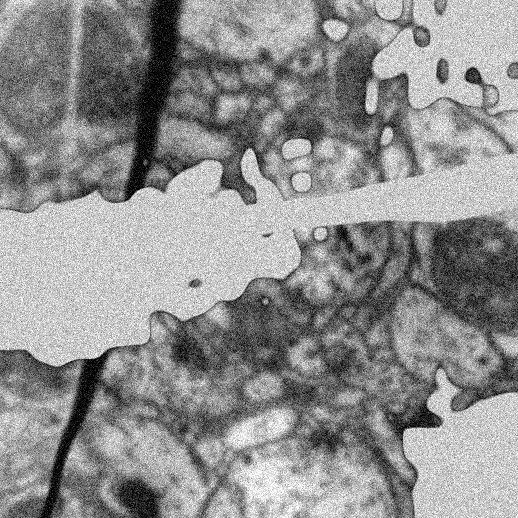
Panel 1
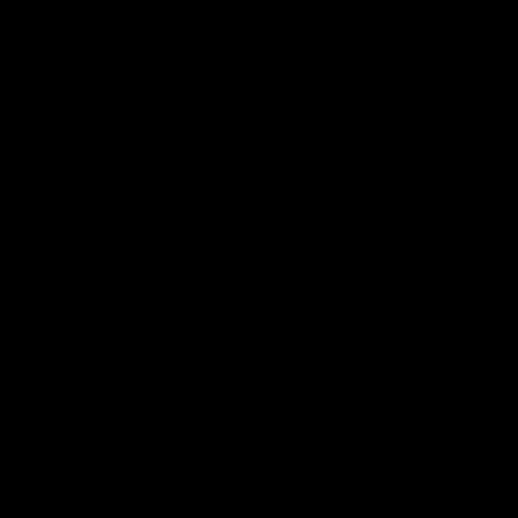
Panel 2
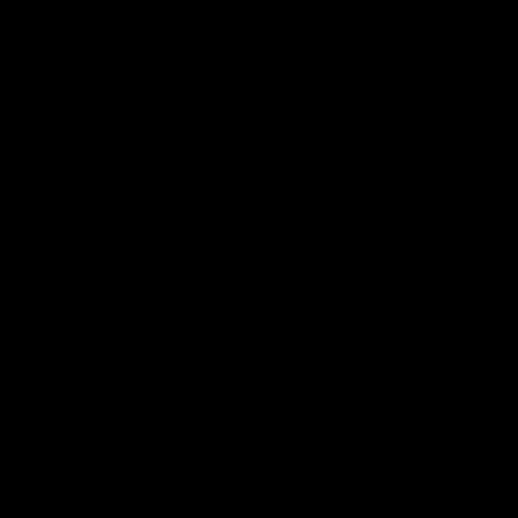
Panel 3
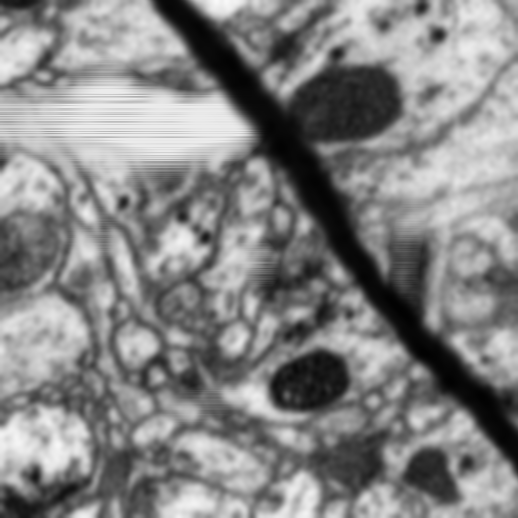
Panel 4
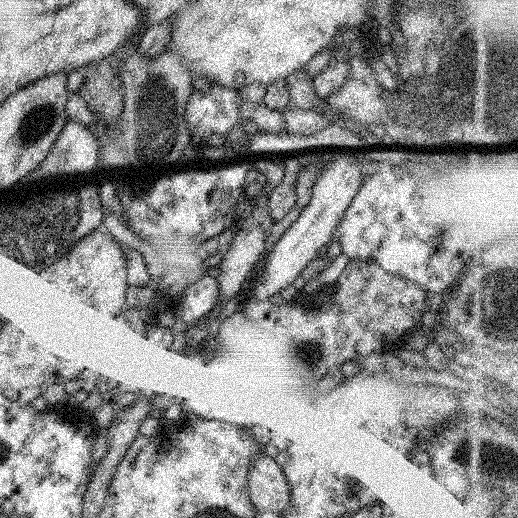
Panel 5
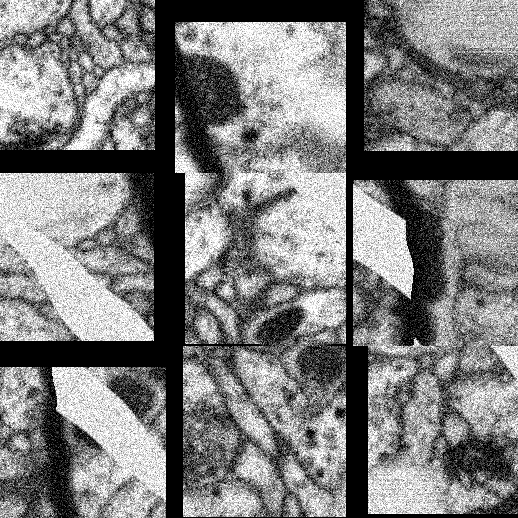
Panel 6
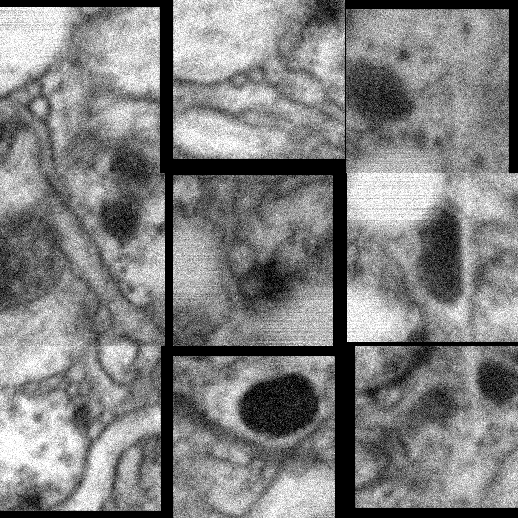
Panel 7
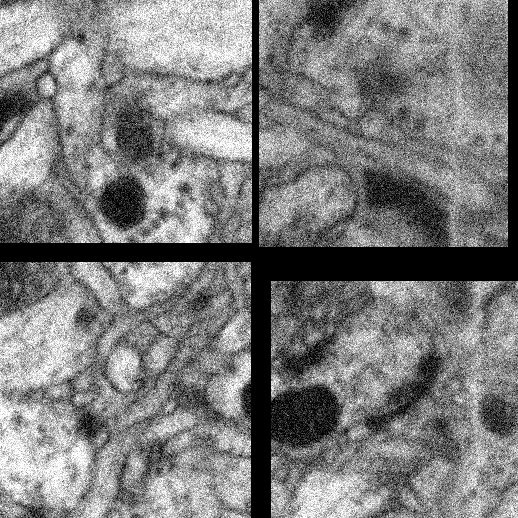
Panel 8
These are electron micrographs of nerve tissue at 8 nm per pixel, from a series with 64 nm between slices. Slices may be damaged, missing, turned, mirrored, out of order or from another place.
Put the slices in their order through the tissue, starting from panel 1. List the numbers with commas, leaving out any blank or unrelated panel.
1, 5, 8, 7, 6, 4

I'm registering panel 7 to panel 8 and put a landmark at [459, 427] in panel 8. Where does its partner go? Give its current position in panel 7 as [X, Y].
[456, 396]

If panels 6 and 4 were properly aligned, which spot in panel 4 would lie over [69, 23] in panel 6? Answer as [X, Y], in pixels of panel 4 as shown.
[98, 371]

